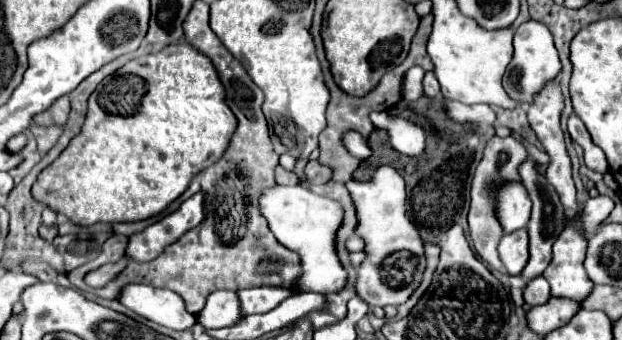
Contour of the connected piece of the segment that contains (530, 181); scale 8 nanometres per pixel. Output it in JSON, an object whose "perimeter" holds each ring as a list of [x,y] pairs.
{"perimeter":[[[529,158],[519,168],[521,182],[523,182],[523,186],[525,186],[531,202],[533,202],[531,220],[529,220],[529,226],[527,226],[527,230],[529,230],[529,254],[531,256],[529,256],[529,262],[527,262],[527,266],[525,266],[523,274],[521,274],[525,282],[531,280],[531,278],[535,278],[535,276],[539,276],[547,268],[547,264],[551,262],[551,246],[557,240],[557,236],[561,234],[561,230],[563,230],[563,218],[565,218],[563,216],[563,204],[559,202],[559,196],[557,196],[555,188],[547,182],[547,176],[539,174],[537,166],[539,164],[533,158]]]}

